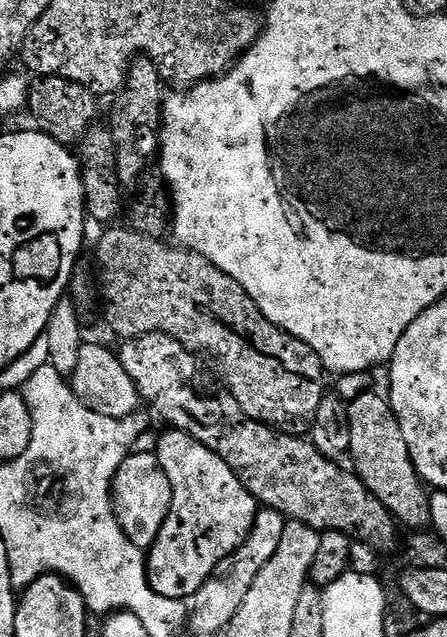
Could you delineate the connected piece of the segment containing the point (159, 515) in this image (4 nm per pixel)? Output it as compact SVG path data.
M134 451L125 458L113 480L113 510L127 539L131 539L135 547L143 551L153 548L155 539L171 511L172 498L171 483L157 461L156 452Z

